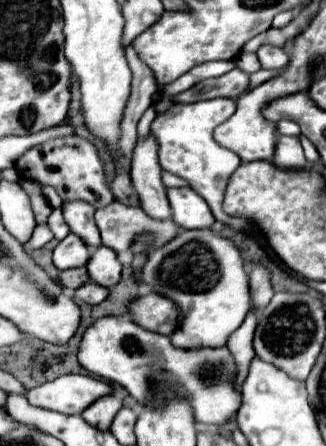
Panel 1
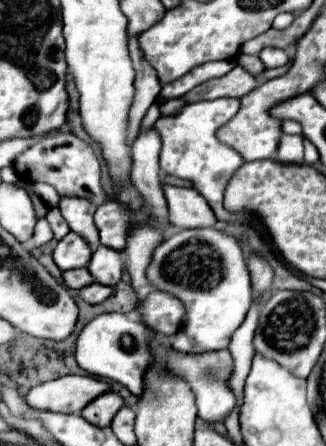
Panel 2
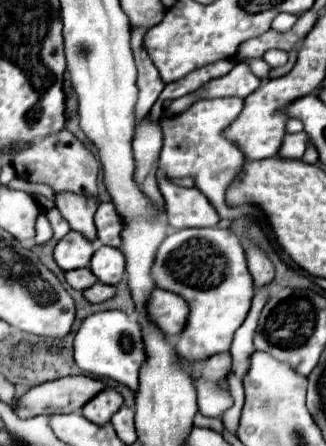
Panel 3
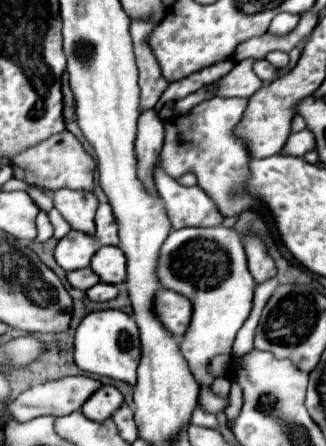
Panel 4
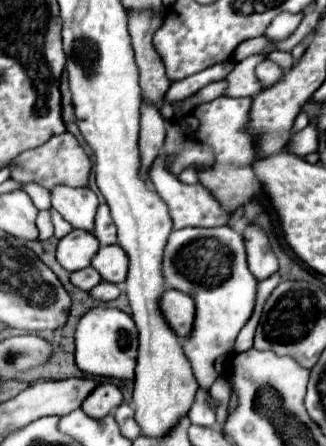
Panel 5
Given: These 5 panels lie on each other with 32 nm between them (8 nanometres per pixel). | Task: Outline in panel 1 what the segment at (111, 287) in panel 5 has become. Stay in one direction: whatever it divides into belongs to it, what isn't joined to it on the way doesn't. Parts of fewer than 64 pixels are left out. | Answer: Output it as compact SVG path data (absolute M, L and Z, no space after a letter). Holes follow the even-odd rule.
M88 282L88 284L84 284L84 288L74 292L74 298L78 302L86 302L86 304L100 304L108 294L110 294L108 288L100 288L100 284Z

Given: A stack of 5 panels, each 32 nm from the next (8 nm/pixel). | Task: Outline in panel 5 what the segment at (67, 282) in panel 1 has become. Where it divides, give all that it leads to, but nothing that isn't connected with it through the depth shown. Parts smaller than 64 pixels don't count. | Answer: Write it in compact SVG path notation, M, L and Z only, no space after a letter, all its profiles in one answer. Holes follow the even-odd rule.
M88 266L88 268L84 268L84 270L72 272L72 274L70 274L70 280L72 280L74 286L78 286L78 288L82 288L82 290L92 290L96 284L102 282L102 276L100 276L92 266Z

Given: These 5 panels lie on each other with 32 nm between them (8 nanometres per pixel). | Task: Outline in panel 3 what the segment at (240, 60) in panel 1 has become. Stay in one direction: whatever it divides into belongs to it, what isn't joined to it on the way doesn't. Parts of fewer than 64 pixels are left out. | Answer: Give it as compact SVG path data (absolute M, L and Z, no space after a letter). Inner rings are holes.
M248 60L250 62L250 68L252 68L252 72L260 78L260 80L270 80L270 66L264 62L264 60Z

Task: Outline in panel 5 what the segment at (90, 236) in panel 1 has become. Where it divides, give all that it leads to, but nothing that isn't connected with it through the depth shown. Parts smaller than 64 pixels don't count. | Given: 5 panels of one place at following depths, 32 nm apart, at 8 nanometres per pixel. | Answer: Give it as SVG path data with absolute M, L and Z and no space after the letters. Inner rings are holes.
M54 186L50 190L52 208L62 214L74 228L92 230L94 214L98 210L98 196L90 188L72 188L72 186Z

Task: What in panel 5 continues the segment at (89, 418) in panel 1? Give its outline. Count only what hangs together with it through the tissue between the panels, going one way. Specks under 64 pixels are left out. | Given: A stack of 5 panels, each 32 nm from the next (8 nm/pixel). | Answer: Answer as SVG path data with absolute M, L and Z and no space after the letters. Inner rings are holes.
M100 382L88 396L86 400L82 402L82 410L100 420L104 416L108 416L114 408L118 408L122 402L122 392L118 390L116 384L112 382Z

